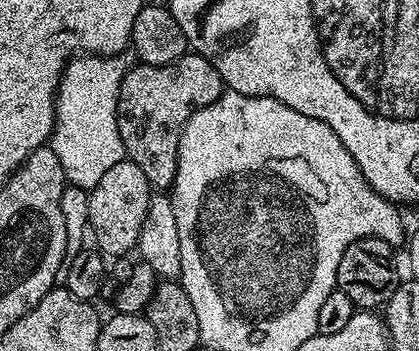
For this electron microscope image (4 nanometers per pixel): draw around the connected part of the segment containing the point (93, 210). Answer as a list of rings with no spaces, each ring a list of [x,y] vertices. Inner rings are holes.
[[[123,158],[101,176],[95,187],[90,188],[88,197],[89,231],[95,234],[94,246],[104,256],[130,256],[139,242],[140,229],[147,218],[147,209],[151,203],[153,188],[145,177],[141,165],[132,159]]]

